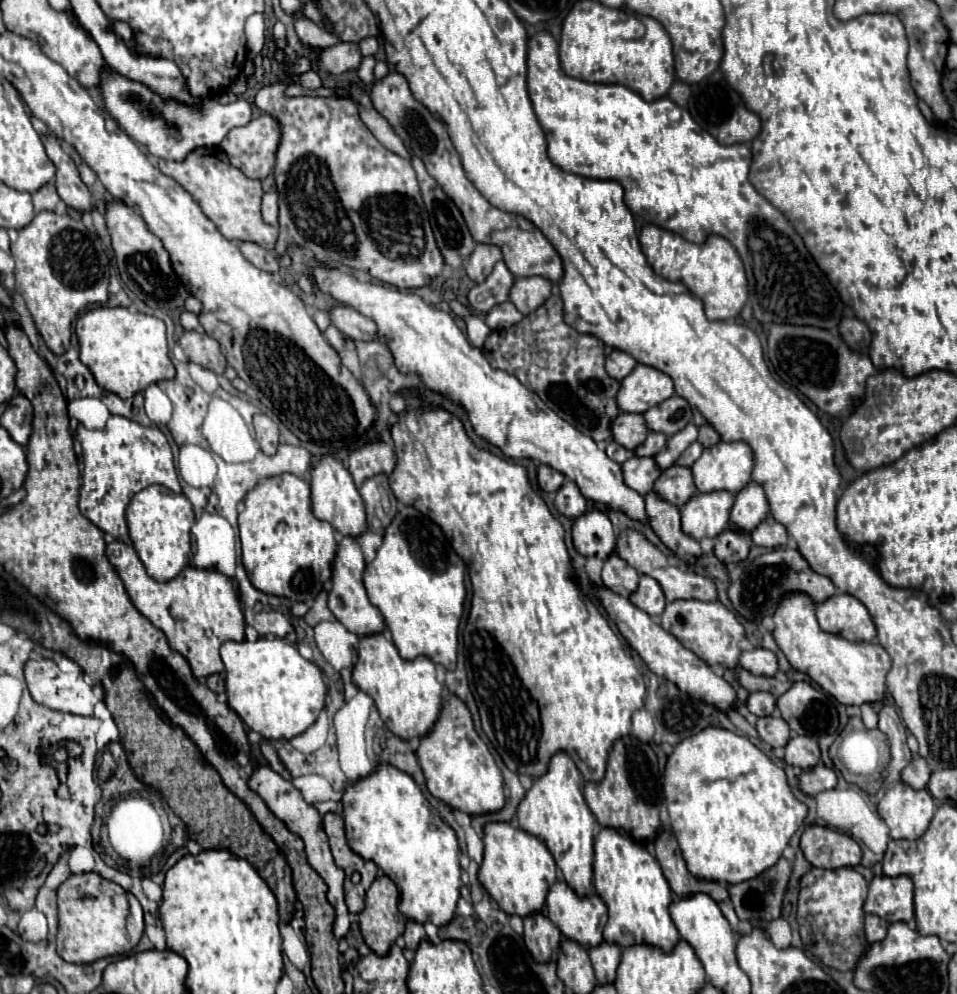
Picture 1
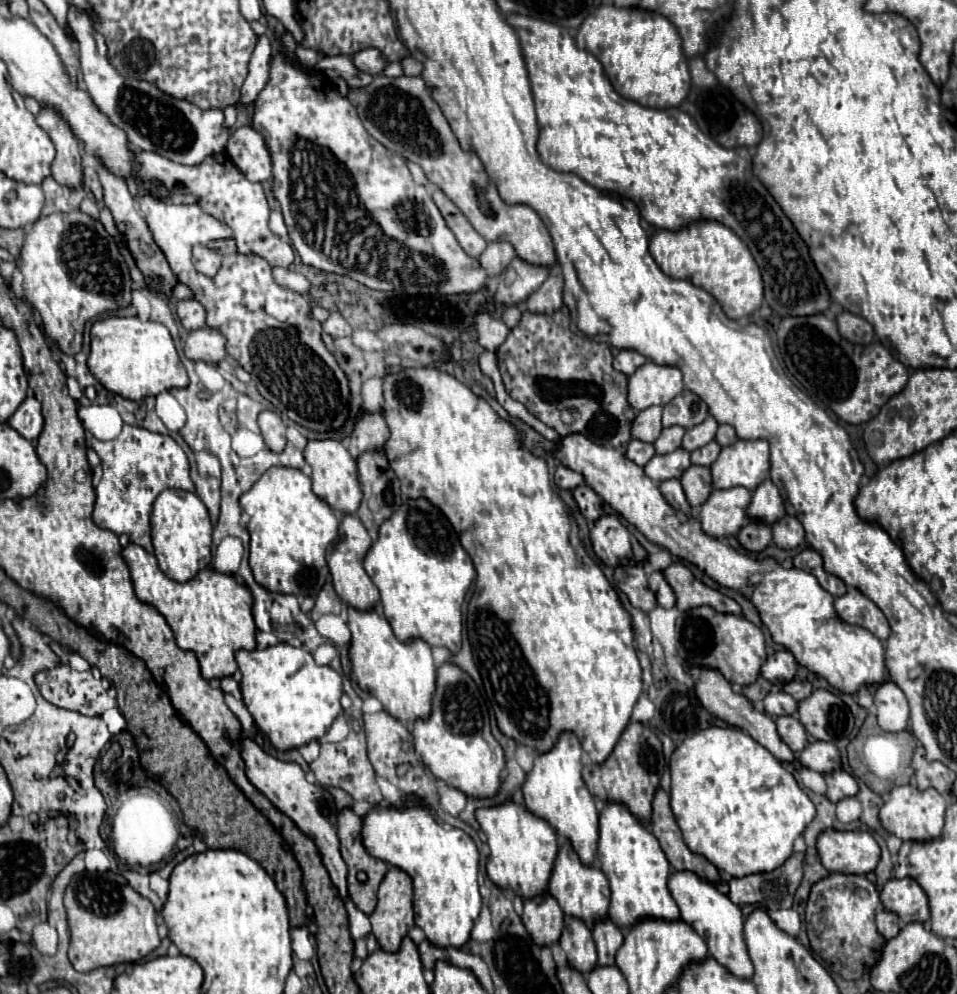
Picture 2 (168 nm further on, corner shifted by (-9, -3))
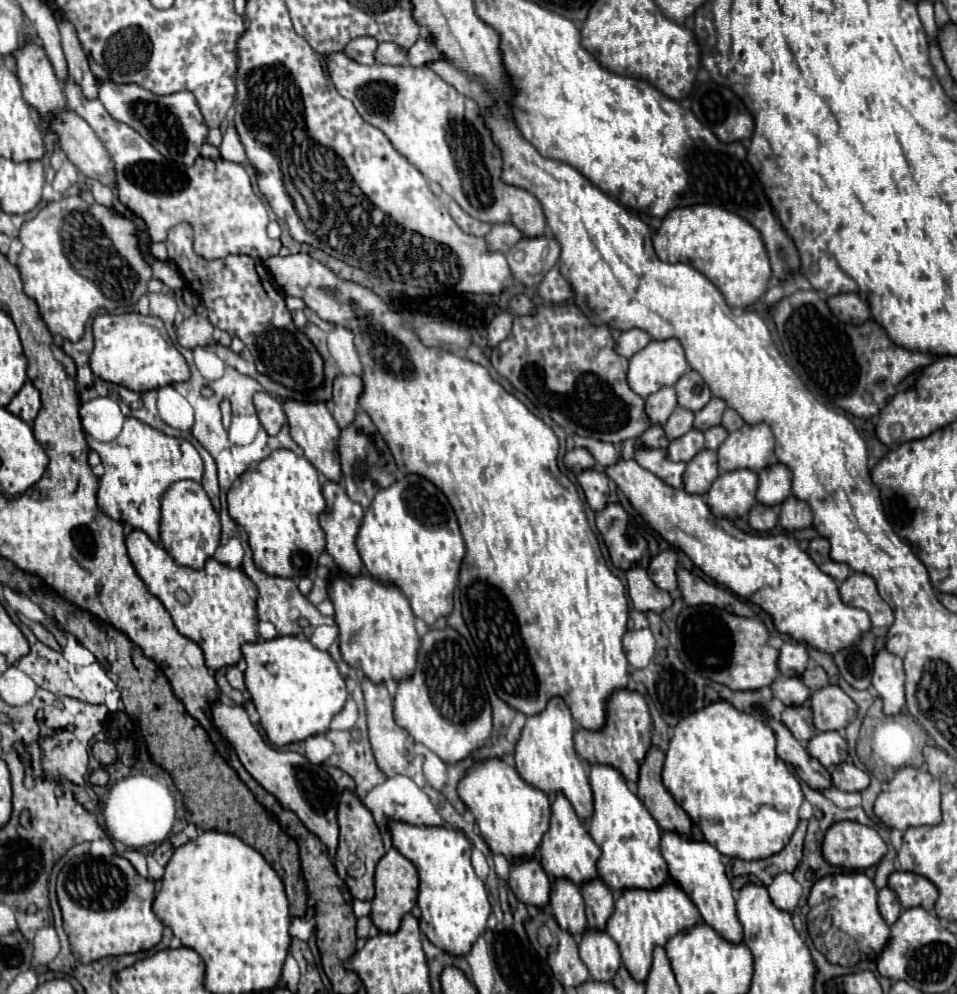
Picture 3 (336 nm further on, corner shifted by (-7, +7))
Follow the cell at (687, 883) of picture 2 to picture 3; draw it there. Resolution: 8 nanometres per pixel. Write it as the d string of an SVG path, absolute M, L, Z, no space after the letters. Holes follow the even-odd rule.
M661 830L661 854L669 866L669 876L695 900L701 918L731 942L743 940L743 928L735 914L733 888L727 878L723 856L705 840L685 838L675 830Z

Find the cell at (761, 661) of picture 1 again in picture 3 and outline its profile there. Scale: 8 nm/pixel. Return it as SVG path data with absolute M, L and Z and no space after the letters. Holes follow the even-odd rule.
M785 642L781 646L781 656L779 656L779 670L785 676L801 676L809 666L809 652L805 644L801 642Z

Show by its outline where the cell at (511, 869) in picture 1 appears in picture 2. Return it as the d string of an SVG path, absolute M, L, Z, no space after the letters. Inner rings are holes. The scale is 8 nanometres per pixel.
M515 802L497 808L481 808L475 816L491 850L487 862L489 880L501 890L511 890L523 900L529 898L529 894L537 894L537 890L547 890L545 882L549 882L549 874L553 872L553 858L557 858L559 846L555 830L543 818L533 816Z

